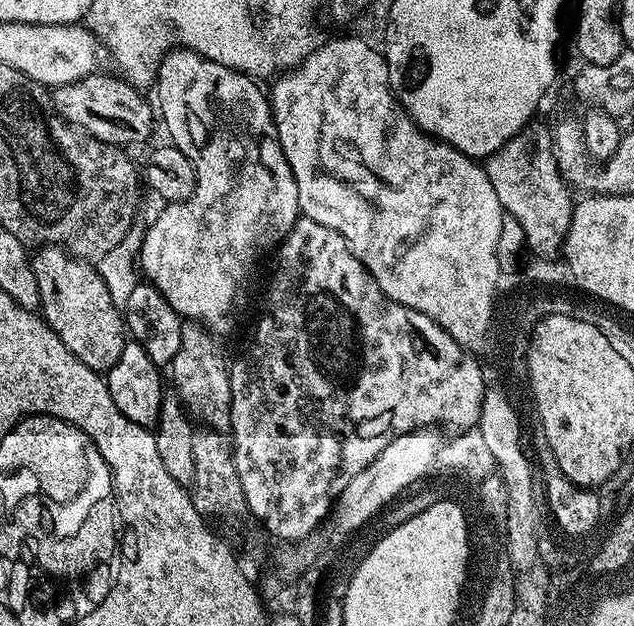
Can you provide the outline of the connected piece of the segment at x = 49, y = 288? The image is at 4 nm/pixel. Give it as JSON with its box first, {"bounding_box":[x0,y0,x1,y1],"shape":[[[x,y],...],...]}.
{"bounding_box":[31,245,126,371],"shape":[[[46,245],[35,250],[31,258],[34,278],[37,280],[38,291],[41,292],[39,308],[48,326],[66,343],[69,351],[86,367],[97,371],[107,371],[118,363],[118,355],[122,355],[122,347],[126,344],[126,322],[121,310],[110,299],[110,291],[106,291],[106,283],[100,277],[100,270],[95,264],[81,261],[73,257],[67,249],[58,245]]]}

